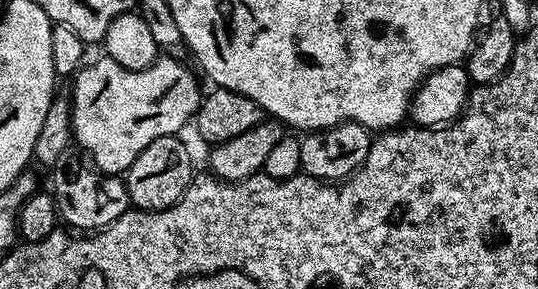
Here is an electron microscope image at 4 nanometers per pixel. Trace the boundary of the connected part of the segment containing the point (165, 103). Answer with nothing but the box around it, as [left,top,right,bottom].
[69,56,201,175]

